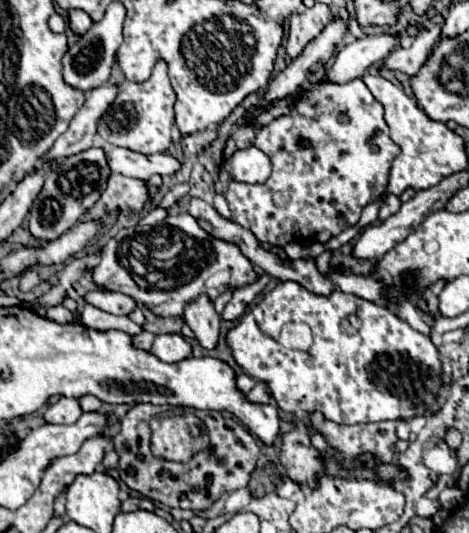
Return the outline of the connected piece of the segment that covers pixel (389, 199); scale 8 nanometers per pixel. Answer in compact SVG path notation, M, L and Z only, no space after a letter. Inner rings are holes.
M383 195L383 199L381 199L381 207L379 207L379 219L387 219L389 215L397 213L399 207L401 207L399 197L395 197L395 195Z

